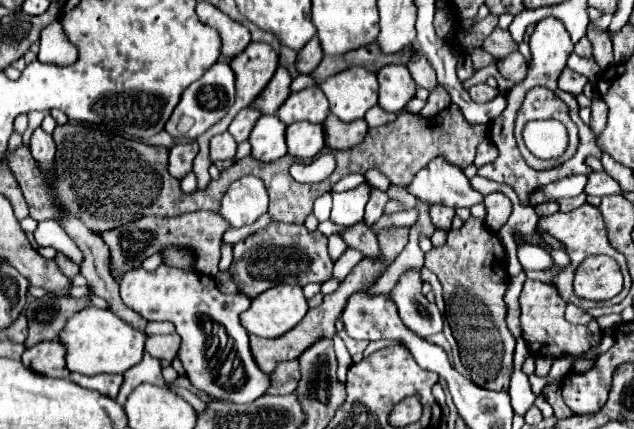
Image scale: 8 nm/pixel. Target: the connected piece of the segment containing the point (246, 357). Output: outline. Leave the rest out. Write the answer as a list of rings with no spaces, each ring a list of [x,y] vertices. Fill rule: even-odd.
[[[160,266],[152,272],[144,268],[126,272],[120,282],[120,298],[146,320],[168,320],[176,326],[178,336],[182,338],[180,360],[196,390],[208,394],[212,400],[234,404],[250,404],[266,394],[270,376],[254,362],[248,332],[240,324],[240,314],[250,308],[248,296],[222,294],[214,278],[206,274]]]

